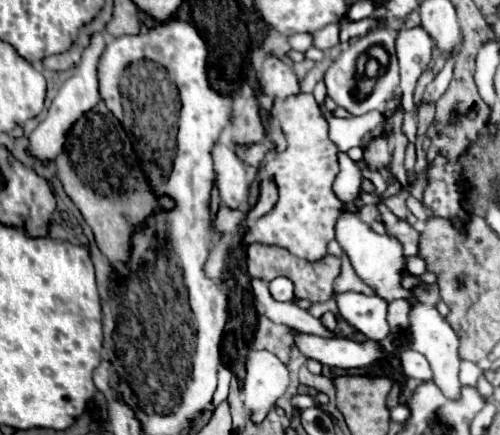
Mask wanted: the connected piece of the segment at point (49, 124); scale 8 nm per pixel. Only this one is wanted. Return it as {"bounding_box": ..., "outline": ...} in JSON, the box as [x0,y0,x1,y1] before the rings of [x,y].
{"bounding_box":[28,33,106,161],"outline":[[[94,33],[92,39],[90,39],[90,45],[82,53],[82,59],[80,59],[74,75],[60,87],[56,99],[52,101],[48,117],[32,131],[32,135],[30,135],[30,147],[28,147],[30,155],[54,161],[56,153],[60,153],[60,145],[64,145],[64,133],[68,133],[68,129],[72,127],[72,121],[76,121],[76,117],[80,117],[80,113],[86,113],[88,109],[92,109],[100,101],[96,67],[98,67],[100,55],[104,53],[104,47],[106,47],[104,33]]]}

